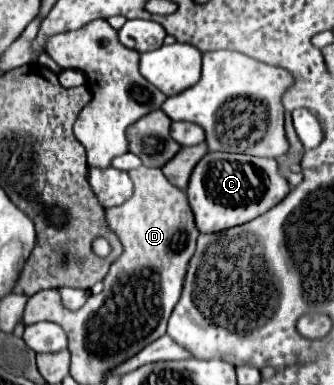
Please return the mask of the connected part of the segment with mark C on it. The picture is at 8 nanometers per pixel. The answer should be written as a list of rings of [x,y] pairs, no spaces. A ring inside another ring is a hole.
[[[210,152],[204,156],[204,160],[196,164],[186,190],[200,232],[218,232],[246,224],[282,202],[288,192],[290,182],[280,174],[274,158],[228,152]]]

